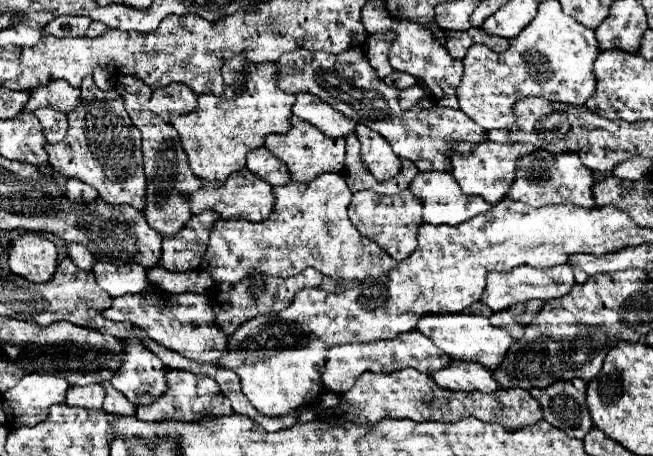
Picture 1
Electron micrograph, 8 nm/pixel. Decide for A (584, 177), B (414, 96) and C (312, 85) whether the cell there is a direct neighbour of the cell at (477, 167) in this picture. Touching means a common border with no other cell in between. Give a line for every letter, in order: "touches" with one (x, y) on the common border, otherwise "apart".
A: touches (515, 170)
B: apart
C: touches (460, 141)

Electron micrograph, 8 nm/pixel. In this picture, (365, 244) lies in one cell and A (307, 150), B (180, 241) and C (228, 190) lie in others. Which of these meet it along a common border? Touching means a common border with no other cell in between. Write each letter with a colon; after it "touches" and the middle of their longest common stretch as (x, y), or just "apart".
A: touches (316, 176)
B: touches (208, 242)
C: touches (253, 221)

